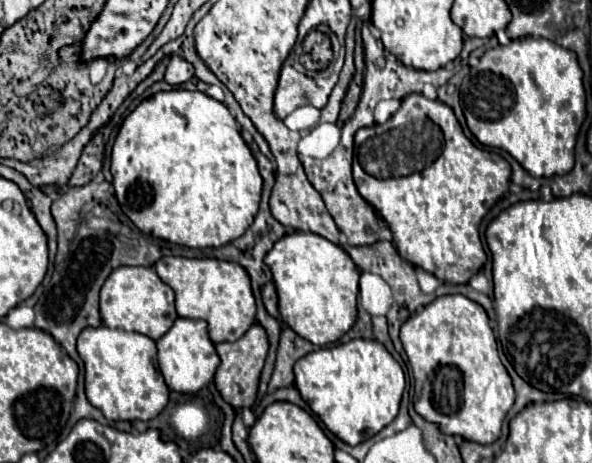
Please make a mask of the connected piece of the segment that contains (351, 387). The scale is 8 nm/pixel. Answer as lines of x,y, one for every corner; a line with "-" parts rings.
353,339
331,349
307,353
297,361
293,371
295,387
311,411
331,433
351,447
371,439
397,417
405,391
405,373
401,365
375,339

